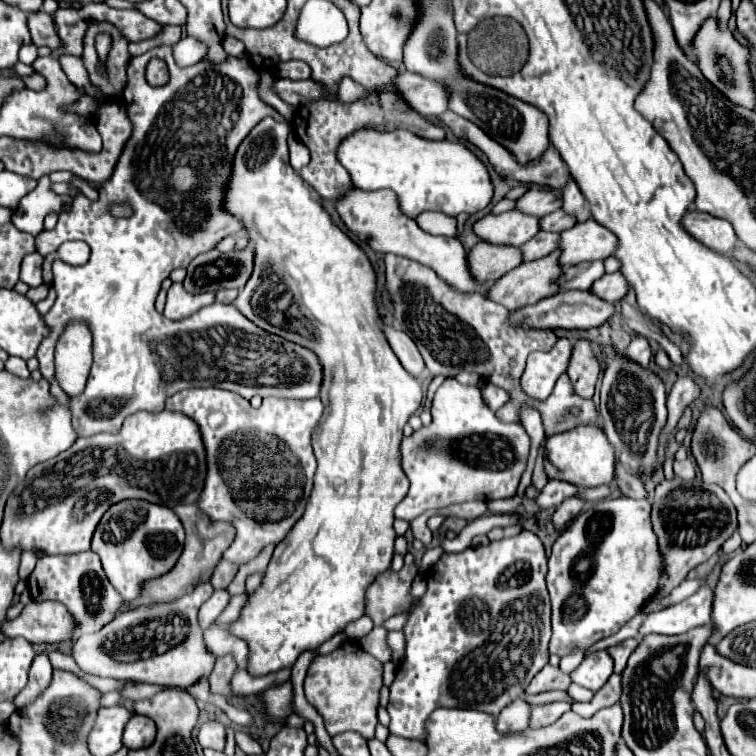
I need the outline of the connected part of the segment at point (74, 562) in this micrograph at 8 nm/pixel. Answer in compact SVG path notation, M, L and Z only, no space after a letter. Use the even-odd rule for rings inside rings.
M92 550L66 556L42 556L34 572L28 576L28 590L32 590L32 598L36 602L58 600L70 610L70 614L78 622L78 630L72 640L78 640L82 634L100 630L116 616L116 608L122 604L122 596L108 582L100 558Z

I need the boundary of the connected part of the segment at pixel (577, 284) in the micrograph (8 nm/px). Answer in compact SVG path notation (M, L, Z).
M600 260L582 262L566 268L562 272L562 288L560 290L588 290L594 280L604 274L604 264Z

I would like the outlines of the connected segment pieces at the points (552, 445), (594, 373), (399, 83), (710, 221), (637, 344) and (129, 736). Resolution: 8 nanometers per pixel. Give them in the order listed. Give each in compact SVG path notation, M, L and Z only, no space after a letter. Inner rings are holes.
M592 424L578 426L572 432L550 436L546 440L544 452L546 452L544 472L546 472L548 480L552 480L552 478L554 480L566 480L566 482L578 484L580 488L612 484L612 480L614 480L616 454L612 450L610 442L606 440L606 434Z
M586 338L576 340L568 366L568 376L574 392L578 392L578 396L582 398L592 398L598 374L600 374L600 364L598 356L594 356L592 342Z
M402 72L394 80L394 90L410 108L414 108L420 116L434 118L448 108L448 94L446 88L434 80L422 78L412 72Z
M688 212L688 216L682 218L682 226L686 228L686 232L690 232L690 236L696 236L698 242L714 248L714 252L718 254L730 254L738 242L738 236L730 222L706 212Z
M636 336L636 338L632 338L624 356L626 356L626 360L634 360L636 364L642 364L642 368L646 368L648 362L652 360L652 350L644 338Z
M134 714L130 722L124 728L124 746L134 750L134 748L146 748L154 742L156 736L156 724L148 716Z

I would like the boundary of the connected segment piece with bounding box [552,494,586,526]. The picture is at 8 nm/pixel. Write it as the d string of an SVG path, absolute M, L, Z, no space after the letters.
M580 494L564 500L564 502L556 508L556 512L554 512L554 516L552 516L554 524L556 524L556 526L566 526L574 516L578 516L578 512L584 508L584 504L586 504L586 502L580 498Z

